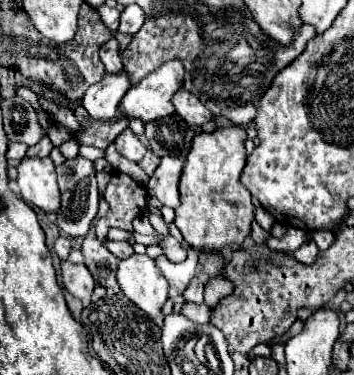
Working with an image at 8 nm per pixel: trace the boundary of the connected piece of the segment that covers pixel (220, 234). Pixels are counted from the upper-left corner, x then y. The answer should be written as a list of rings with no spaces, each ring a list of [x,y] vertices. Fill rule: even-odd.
[[[228,125],[218,127],[212,133],[202,131],[190,143],[178,181],[180,207],[176,209],[174,225],[184,235],[184,241],[198,251],[220,251],[230,243],[242,245],[244,237],[250,233],[254,205],[250,191],[240,183],[240,173],[246,163],[244,141],[246,129]]]

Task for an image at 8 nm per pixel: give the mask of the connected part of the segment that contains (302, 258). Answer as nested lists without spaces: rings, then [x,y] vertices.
[[[308,241],[308,243],[304,243],[300,249],[294,251],[294,257],[296,257],[300,263],[306,263],[306,265],[314,263],[316,255],[318,255],[318,245],[316,245],[314,241]]]

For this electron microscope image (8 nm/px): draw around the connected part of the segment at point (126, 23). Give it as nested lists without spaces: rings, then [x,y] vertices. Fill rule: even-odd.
[[[128,5],[122,13],[120,13],[120,25],[118,25],[118,31],[120,33],[128,33],[128,35],[134,35],[144,23],[144,15],[142,15],[142,9],[138,5]]]

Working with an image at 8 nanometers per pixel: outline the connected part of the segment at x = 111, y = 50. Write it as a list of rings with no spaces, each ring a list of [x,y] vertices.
[[[112,37],[108,43],[102,45],[100,51],[100,59],[106,67],[106,73],[120,73],[122,71],[122,59],[120,59],[120,49],[118,49],[118,41]]]

